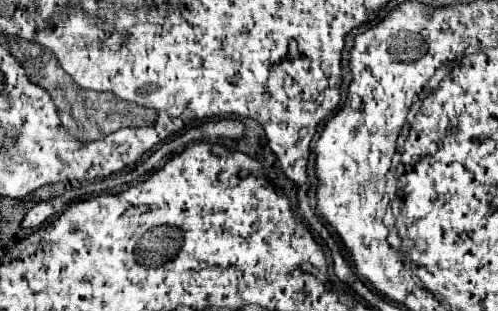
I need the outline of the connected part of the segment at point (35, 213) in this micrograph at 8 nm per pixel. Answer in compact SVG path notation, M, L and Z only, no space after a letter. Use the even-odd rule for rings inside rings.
M42 201L42 203L38 203L38 205L34 205L28 213L26 213L26 217L22 219L22 227L24 229L32 229L32 227L40 227L50 215L54 213L54 209L52 209L52 205L48 203L48 201Z

